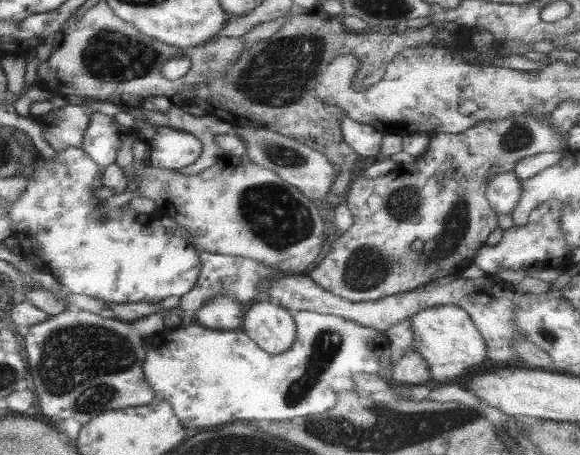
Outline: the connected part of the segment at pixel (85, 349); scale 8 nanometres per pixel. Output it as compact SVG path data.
M65 305L61 313L29 326L18 336L41 413L51 421L75 419L82 426L105 409L149 405L154 393L143 379L142 340L152 331L166 329L161 312L127 323Z

